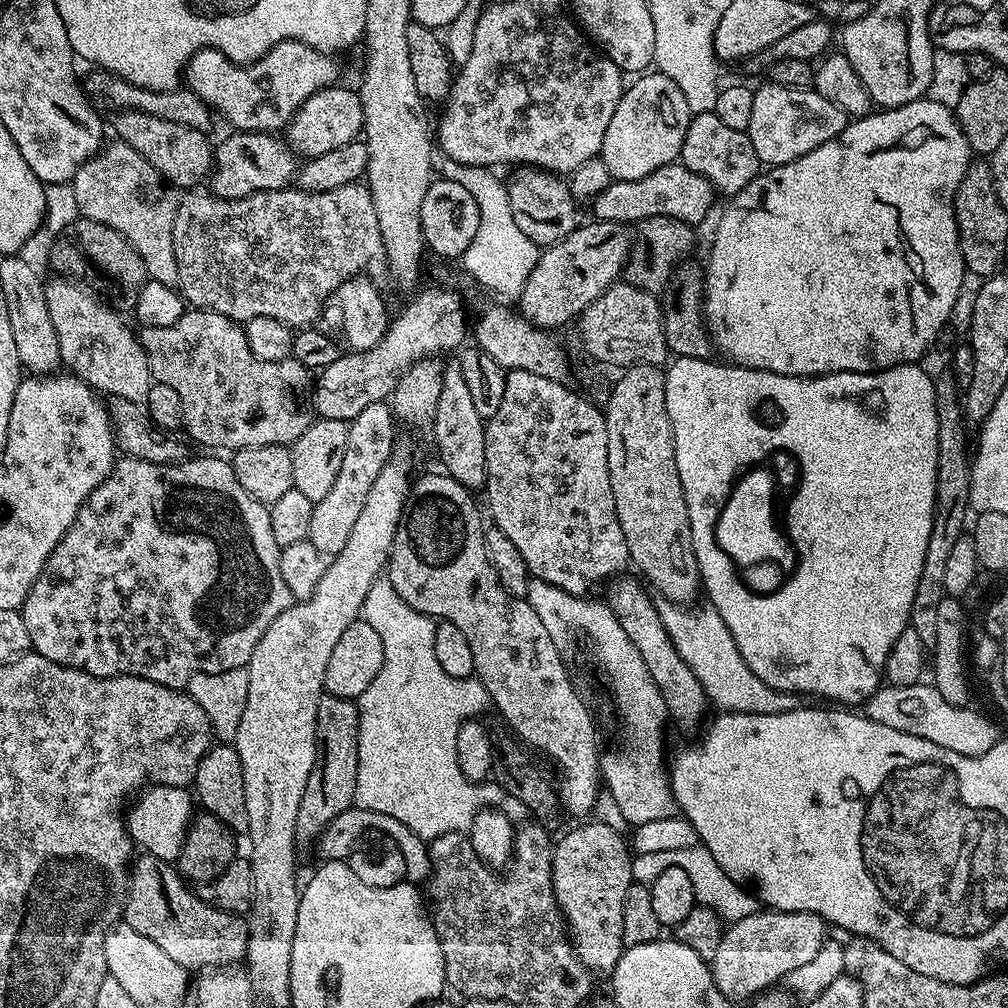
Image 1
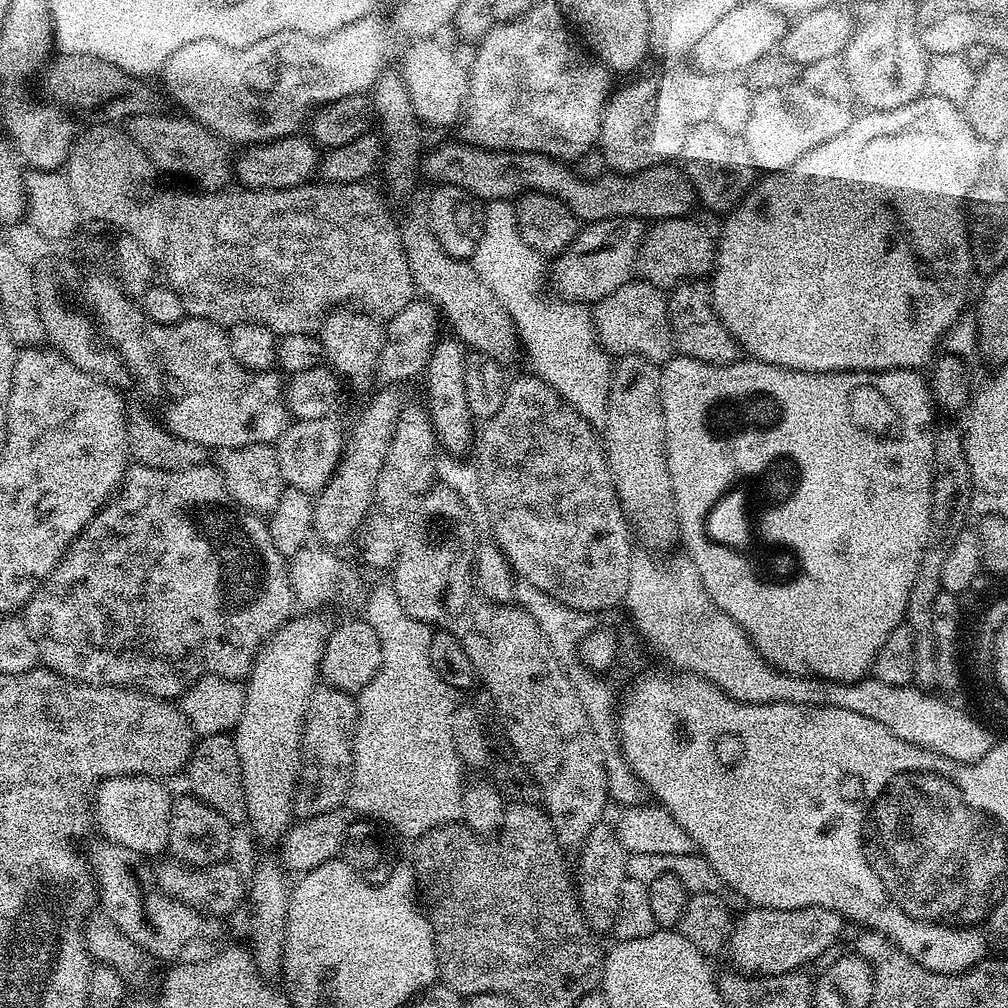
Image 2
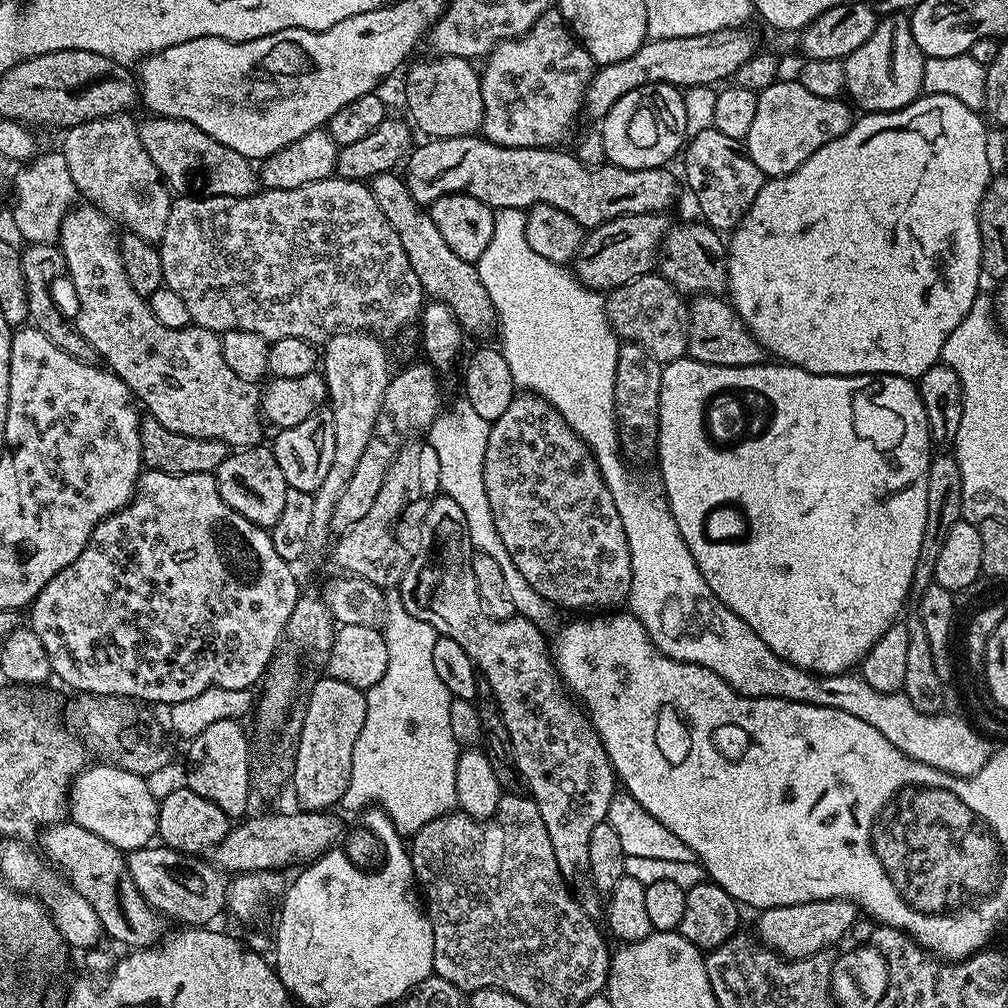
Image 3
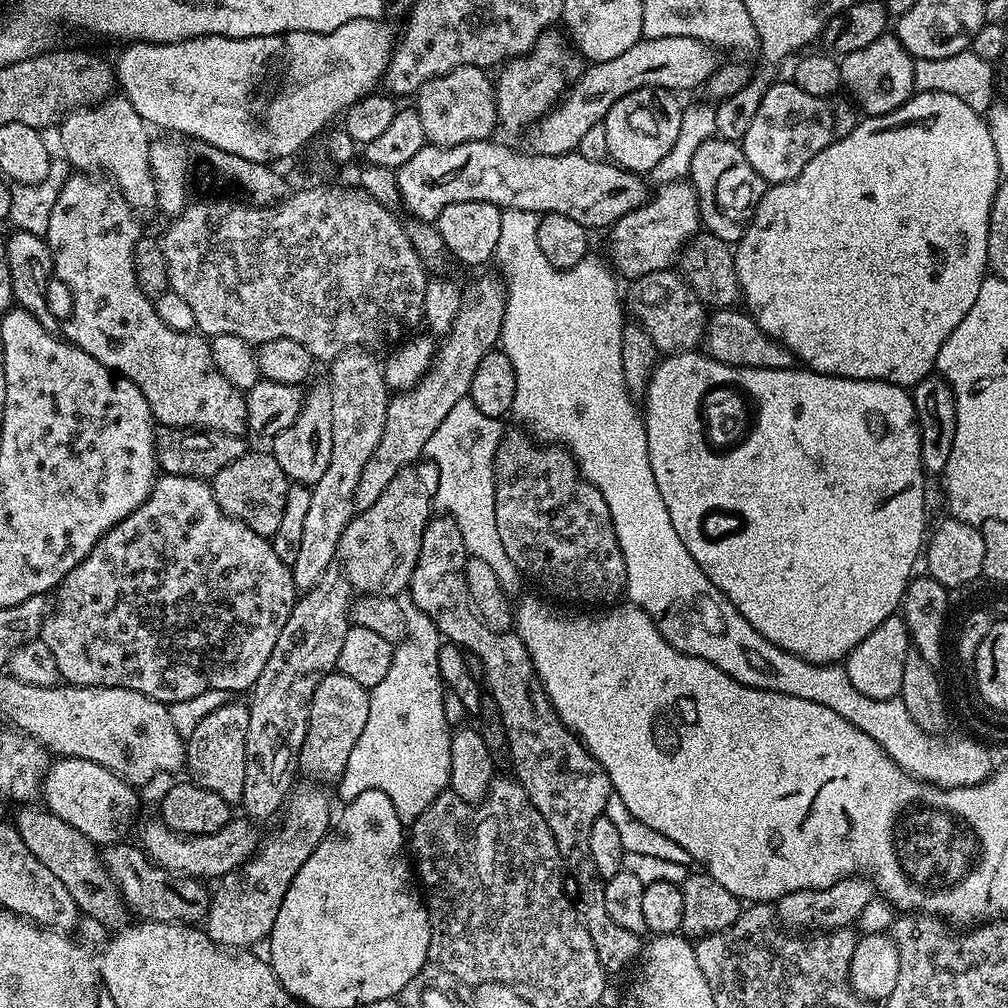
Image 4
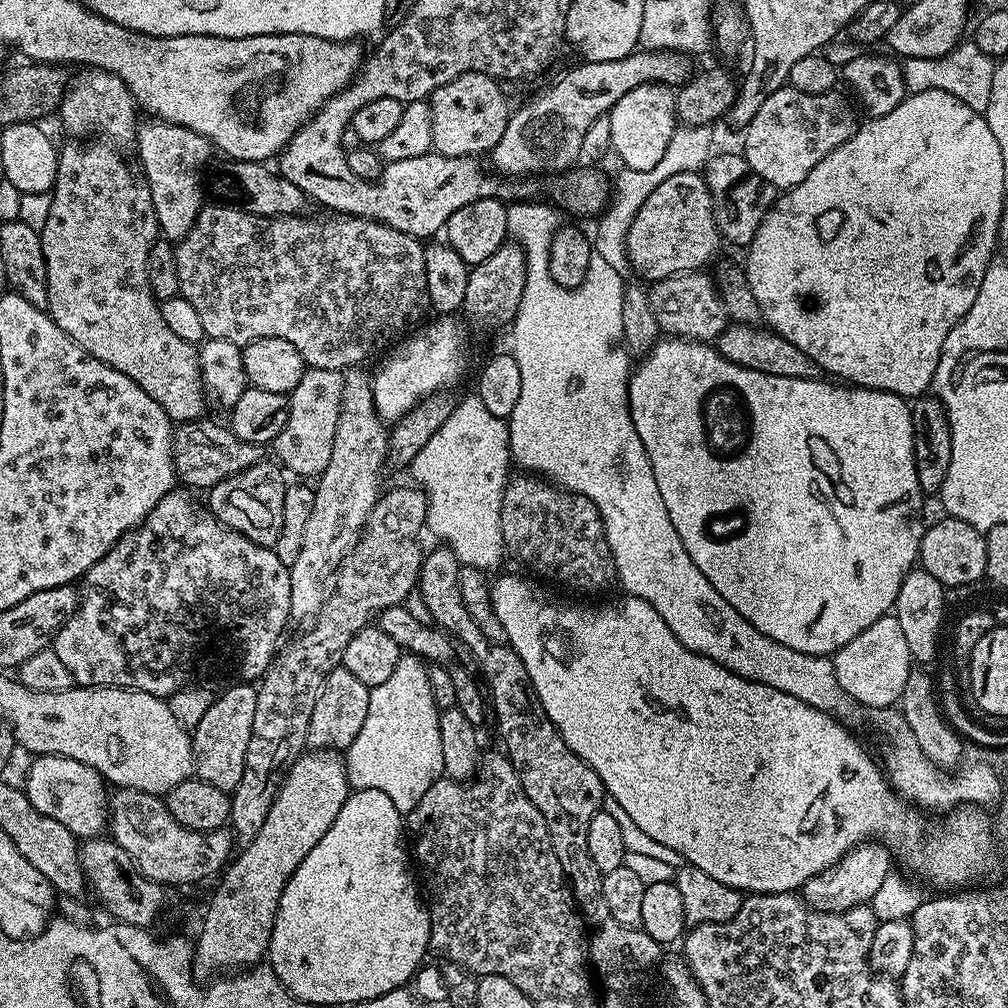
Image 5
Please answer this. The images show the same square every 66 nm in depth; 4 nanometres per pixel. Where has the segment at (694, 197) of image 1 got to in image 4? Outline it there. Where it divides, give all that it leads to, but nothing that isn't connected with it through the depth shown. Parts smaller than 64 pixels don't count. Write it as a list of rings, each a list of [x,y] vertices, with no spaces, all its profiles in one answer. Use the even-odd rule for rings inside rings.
[[[491,139],[478,142],[466,142],[462,146],[425,150],[414,154],[410,162],[396,169],[396,182],[400,191],[402,208],[412,215],[416,222],[434,222],[446,206],[454,202],[490,202],[500,209],[526,210],[543,214],[566,214],[566,218],[574,218],[584,228],[611,229],[626,214],[638,210],[650,198],[650,188],[644,185],[645,177],[635,172],[628,172],[613,162],[590,162],[582,158],[578,151],[567,152],[561,156],[534,156],[527,151],[515,152],[504,144],[492,144]]]

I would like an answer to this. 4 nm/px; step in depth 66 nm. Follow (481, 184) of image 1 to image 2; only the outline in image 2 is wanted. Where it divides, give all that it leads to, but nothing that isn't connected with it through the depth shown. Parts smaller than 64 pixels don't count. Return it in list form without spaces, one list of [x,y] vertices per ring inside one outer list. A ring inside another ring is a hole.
[[[507,199],[489,200],[484,209],[484,236],[480,240],[480,245],[470,261],[476,272],[484,277],[486,286],[490,286],[490,290],[494,294],[494,298],[498,298],[498,302],[502,302],[502,306],[506,306],[506,310],[510,314],[510,318],[516,324],[516,330],[520,337],[523,355],[528,355],[532,359],[531,371],[539,376],[550,385],[559,396],[565,400],[570,406],[574,406],[578,410],[578,414],[582,414],[582,418],[586,418],[593,426],[603,425],[606,414],[608,413],[608,395],[610,394],[610,382],[612,381],[613,361],[610,359],[604,347],[600,344],[600,339],[596,336],[594,327],[594,316],[591,311],[583,304],[574,304],[570,300],[561,300],[559,298],[550,297],[544,293],[544,284],[546,288],[546,260],[545,257],[538,255],[530,246],[526,246],[526,242],[522,242],[522,234],[520,233],[520,225],[516,223],[515,207]]]

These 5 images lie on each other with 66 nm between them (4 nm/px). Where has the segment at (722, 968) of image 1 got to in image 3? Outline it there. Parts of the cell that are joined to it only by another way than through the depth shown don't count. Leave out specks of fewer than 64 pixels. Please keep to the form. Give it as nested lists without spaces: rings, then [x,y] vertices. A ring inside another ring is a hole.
[[[844,899],[811,900],[763,909],[756,920],[755,935],[765,948],[771,948],[785,959],[800,959],[833,947],[842,936],[849,933],[857,920],[858,909],[851,901]]]

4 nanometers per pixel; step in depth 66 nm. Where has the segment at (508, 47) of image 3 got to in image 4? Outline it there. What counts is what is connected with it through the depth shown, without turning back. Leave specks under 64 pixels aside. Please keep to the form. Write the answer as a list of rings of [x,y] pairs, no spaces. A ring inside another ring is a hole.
[[[556,31],[543,32],[538,38],[538,42],[525,56],[516,56],[499,69],[500,77],[495,77],[494,89],[496,92],[496,119],[501,129],[523,133],[532,123],[542,119],[550,109],[555,108],[564,93],[571,88],[572,83],[584,73],[586,67],[584,57],[576,51],[563,31]]]

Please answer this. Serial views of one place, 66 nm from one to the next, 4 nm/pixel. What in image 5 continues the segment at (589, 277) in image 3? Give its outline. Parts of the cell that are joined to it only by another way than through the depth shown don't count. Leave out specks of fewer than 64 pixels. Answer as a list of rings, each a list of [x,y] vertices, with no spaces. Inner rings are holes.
[[[700,172],[674,174],[674,178],[666,178],[662,186],[657,186],[654,194],[650,194],[646,202],[642,202],[642,210],[634,214],[634,222],[630,222],[630,234],[626,238],[631,271],[633,273],[636,271],[641,276],[637,277],[644,282],[655,282],[683,272],[695,272],[708,266],[704,264],[711,265],[712,255],[715,254],[719,244],[722,244],[722,237],[714,222],[712,195]]]

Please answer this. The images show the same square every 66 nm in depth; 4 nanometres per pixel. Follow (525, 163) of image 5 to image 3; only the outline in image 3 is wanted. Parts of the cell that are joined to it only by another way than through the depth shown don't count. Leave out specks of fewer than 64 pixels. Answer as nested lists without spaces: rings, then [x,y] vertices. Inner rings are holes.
[[[727,28],[721,32],[711,32],[701,36],[683,36],[682,38],[666,38],[665,40],[649,39],[630,58],[622,62],[605,64],[597,67],[590,86],[584,95],[583,111],[603,121],[611,107],[620,98],[625,97],[635,88],[647,84],[672,84],[680,90],[716,86],[719,80],[735,77],[738,66],[746,62],[754,54],[752,40],[744,30]]]

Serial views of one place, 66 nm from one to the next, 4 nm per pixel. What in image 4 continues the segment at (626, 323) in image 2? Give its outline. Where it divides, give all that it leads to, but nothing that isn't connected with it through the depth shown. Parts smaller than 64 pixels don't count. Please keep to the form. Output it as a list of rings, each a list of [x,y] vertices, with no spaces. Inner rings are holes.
[[[679,271],[655,272],[631,281],[626,288],[626,308],[631,319],[650,334],[657,353],[691,352],[703,341],[709,313],[704,301],[698,298]]]

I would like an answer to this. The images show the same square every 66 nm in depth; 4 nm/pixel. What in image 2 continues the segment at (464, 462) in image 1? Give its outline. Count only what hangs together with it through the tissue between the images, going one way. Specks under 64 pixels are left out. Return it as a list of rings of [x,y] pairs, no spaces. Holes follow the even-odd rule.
[[[441,338],[436,341],[436,349],[426,369],[428,376],[428,396],[426,407],[432,418],[432,428],[436,432],[436,442],[452,458],[464,458],[468,451],[473,451],[472,424],[474,417],[470,410],[470,401],[466,399],[466,345],[459,338]]]

